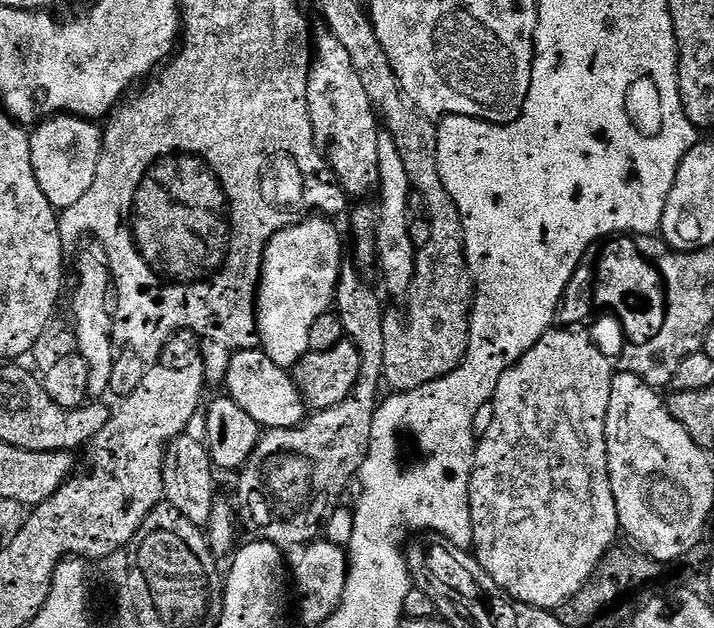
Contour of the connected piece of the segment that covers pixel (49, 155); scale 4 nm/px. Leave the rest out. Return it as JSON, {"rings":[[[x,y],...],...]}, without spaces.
{"rings":[[[61,113],[39,123],[36,130],[31,129],[27,134],[28,164],[32,164],[32,180],[36,180],[40,196],[48,200],[48,208],[52,207],[52,220],[59,217],[60,212],[66,210],[72,201],[67,182],[74,176],[74,162],[66,153],[72,151],[80,140],[88,161],[96,162],[103,155],[103,129],[94,124],[97,123],[69,113]]]}

